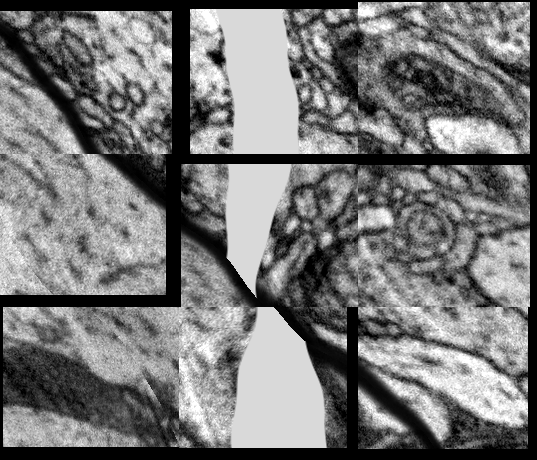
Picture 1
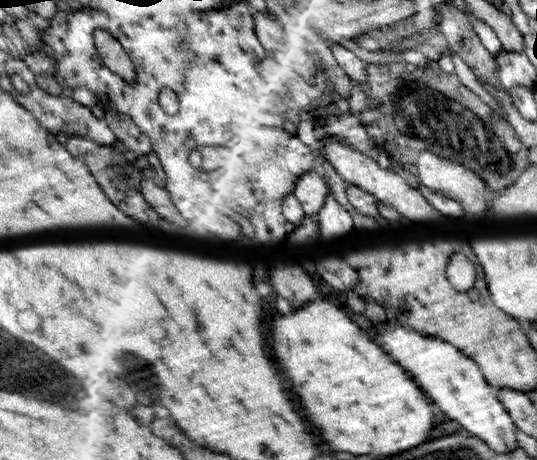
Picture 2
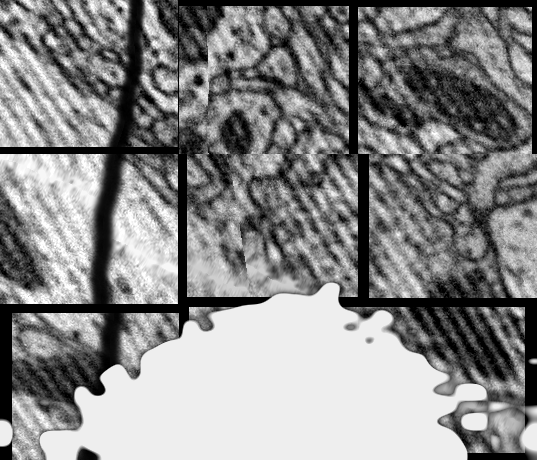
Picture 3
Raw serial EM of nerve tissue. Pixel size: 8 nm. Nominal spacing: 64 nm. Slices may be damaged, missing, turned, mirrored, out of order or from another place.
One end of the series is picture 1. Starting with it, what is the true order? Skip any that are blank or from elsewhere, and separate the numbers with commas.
1, 2, 3

